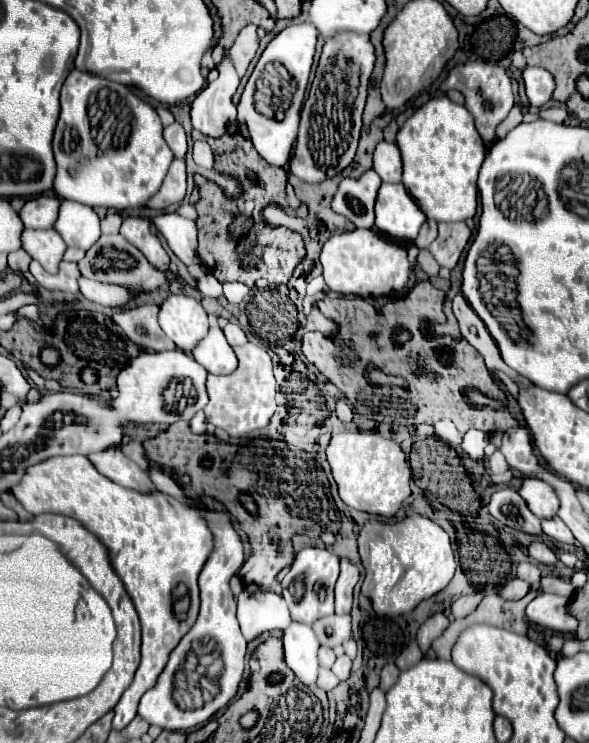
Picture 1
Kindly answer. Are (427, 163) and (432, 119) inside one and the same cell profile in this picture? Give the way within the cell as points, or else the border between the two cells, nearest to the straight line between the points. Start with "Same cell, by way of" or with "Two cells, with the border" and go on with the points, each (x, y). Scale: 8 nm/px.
Same cell, by way of (427, 148)

